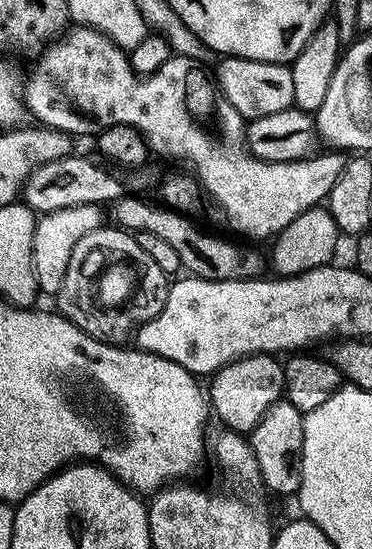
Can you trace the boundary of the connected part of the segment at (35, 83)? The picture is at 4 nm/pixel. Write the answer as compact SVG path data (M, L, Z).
M72 27L56 38L39 54L32 74L22 85L24 104L41 126L61 129L63 133L77 135L99 131L105 125L129 125L134 127L148 142L153 154L185 161L200 183L201 189L224 212L224 221L241 238L275 238L298 215L317 208L334 187L338 175L344 170L345 154L340 151L317 152L303 161L263 161L252 154L248 147L246 118L238 115L225 99L219 88L203 73L201 66L189 57L172 55L168 62L148 76L140 76L132 69L129 58L123 52L114 51L111 39L96 29Z

